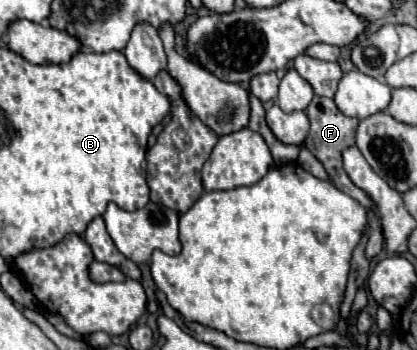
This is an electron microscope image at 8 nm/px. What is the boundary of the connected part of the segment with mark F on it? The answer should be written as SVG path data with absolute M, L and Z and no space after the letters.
M314 96L314 100L310 102L310 106L306 108L306 116L310 118L310 134L308 138L304 140L304 146L324 164L328 176L330 176L330 182L332 186L336 186L338 190L346 192L348 196L356 198L356 202L360 206L364 206L366 210L374 210L374 202L372 198L360 190L358 186L352 184L352 180L346 176L344 168L342 168L342 152L350 146L354 146L354 132L358 128L358 118L350 118L350 116L344 116L342 112L338 112L338 106L334 104L332 98L322 98L322 96Z

